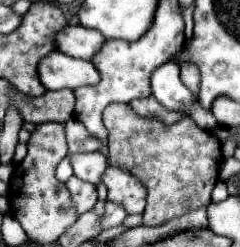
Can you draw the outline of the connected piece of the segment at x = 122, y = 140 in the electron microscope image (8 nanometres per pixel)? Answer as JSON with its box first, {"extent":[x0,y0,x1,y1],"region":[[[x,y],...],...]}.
{"extent":[103,104,223,226],"region":[[[129,104],[107,106],[103,122],[109,132],[109,166],[133,174],[147,188],[145,226],[161,226],[211,202],[211,190],[223,158],[221,142],[209,130],[201,130],[189,116],[169,126],[159,120],[139,118]]]}

